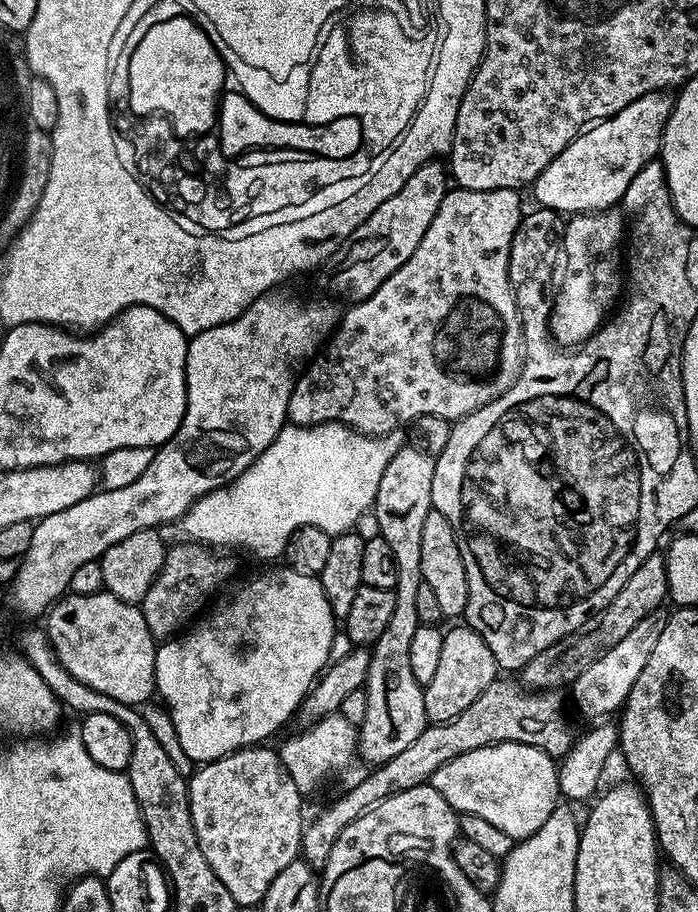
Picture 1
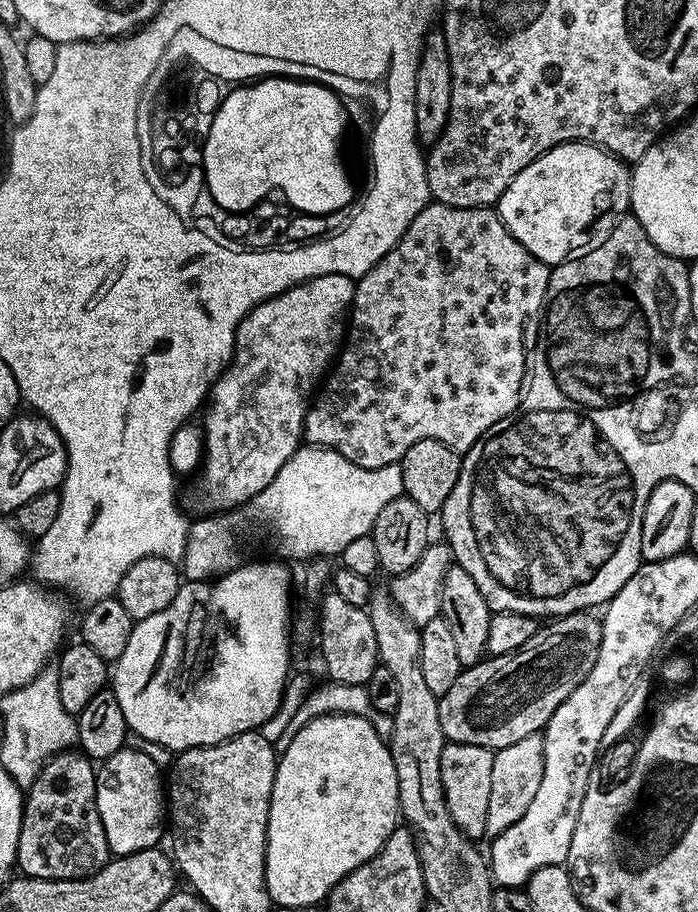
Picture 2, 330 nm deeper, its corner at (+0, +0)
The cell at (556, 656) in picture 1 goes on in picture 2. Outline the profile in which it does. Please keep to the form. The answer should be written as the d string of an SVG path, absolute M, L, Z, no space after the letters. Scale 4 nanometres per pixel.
M591 611L571 612L569 616L553 619L541 627L523 644L505 656L485 658L478 664L469 664L454 678L454 686L439 697L440 709L438 718L442 724L445 741L454 744L473 744L499 750L506 746L514 746L514 742L522 742L522 738L543 733L550 722L554 710L582 686L586 674L594 670L594 662L598 662L598 650L602 646L601 617Z

